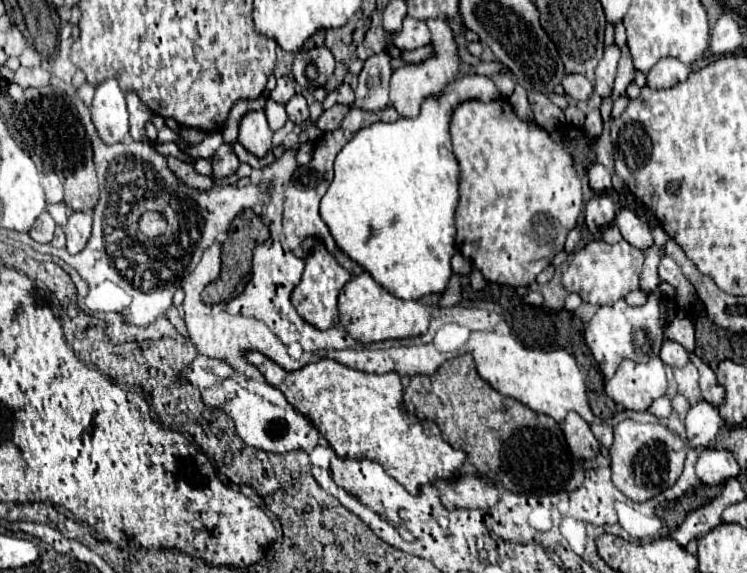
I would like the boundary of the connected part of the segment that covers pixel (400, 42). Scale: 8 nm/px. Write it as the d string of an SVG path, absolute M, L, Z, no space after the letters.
M407 16L401 32L393 34L389 40L399 50L415 50L415 48L431 44L431 32L423 20L415 20L415 18Z

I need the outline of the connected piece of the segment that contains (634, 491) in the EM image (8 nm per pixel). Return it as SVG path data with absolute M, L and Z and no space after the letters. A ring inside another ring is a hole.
M623 420L615 426L615 442L609 448L613 484L633 502L645 502L667 488L671 488L683 472L683 460L687 454L687 444L673 430L655 424L641 424L635 420Z

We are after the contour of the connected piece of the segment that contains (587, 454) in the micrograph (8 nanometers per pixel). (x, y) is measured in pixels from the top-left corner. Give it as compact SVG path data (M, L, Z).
M577 412L567 414L563 424L563 434L573 456L583 460L593 460L599 454L597 438L593 436L589 424Z

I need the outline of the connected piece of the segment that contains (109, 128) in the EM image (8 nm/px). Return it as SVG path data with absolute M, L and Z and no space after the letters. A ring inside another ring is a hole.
M109 78L95 88L91 120L97 128L99 138L107 146L119 144L129 136L129 112L125 104L125 94L115 78Z

